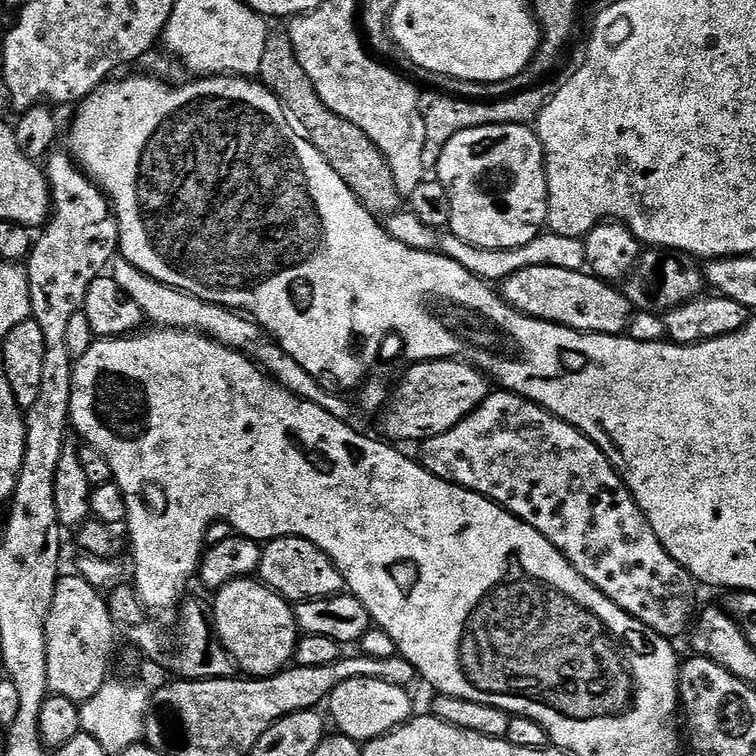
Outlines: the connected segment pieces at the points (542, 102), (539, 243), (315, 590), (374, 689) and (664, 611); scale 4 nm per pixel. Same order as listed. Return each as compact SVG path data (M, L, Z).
M548 82L525 87L522 92L515 92L512 96L502 96L498 100L463 100L460 96L449 96L443 90L421 91L418 110L422 118L422 126L426 126L426 146L422 150L422 162L425 169L435 169L446 142L450 142L450 138L462 130L495 124L531 125L543 108L548 105L553 91L553 85L548 85Z
M444 230L439 233L438 251L440 255L458 262L458 266L466 266L466 270L470 270L472 276L489 282L502 282L510 278L510 274L518 274L518 270L526 270L526 266L559 266L561 270L578 272L586 265L583 239L575 240L551 234L542 234L534 238L534 242L526 242L526 246L490 250L476 248L470 242L462 242L462 238L458 238L452 231Z
M283 536L263 545L258 576L267 588L274 589L278 596L289 602L339 596L346 588L344 576L336 569L332 559L318 550L318 546L297 536Z
M350 678L350 682L342 682L342 686L338 686L334 691L332 691L332 695L328 697L326 701L326 709L328 708L327 715L330 717L332 715L332 720L336 723L335 731L339 733L341 736L348 736L351 740L355 740L357 742L367 742L369 740L373 740L374 738L378 738L379 736L384 736L387 732L392 732L396 728L401 728L404 723L408 720L412 719L414 715L414 709L412 709L412 696L411 691L408 688L403 688L402 686L394 686L390 682L382 682L378 678Z
M493 391L458 426L446 430L419 445L418 459L424 469L459 488L468 488L480 496L534 526L568 561L606 598L613 600L626 614L653 628L659 636L677 638L689 631L696 608L695 580L658 542L658 534L624 485L606 454L588 436L547 412L540 404L513 392Z

